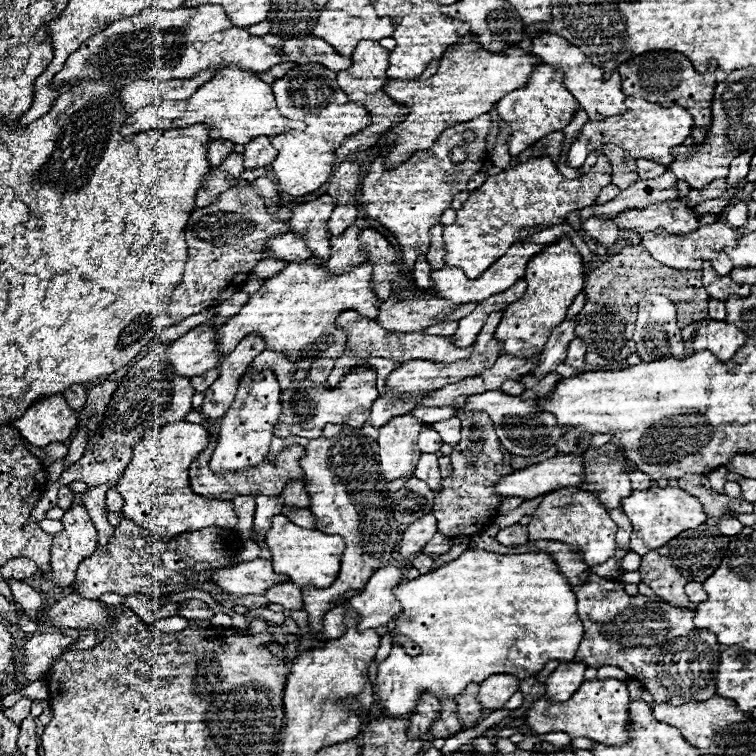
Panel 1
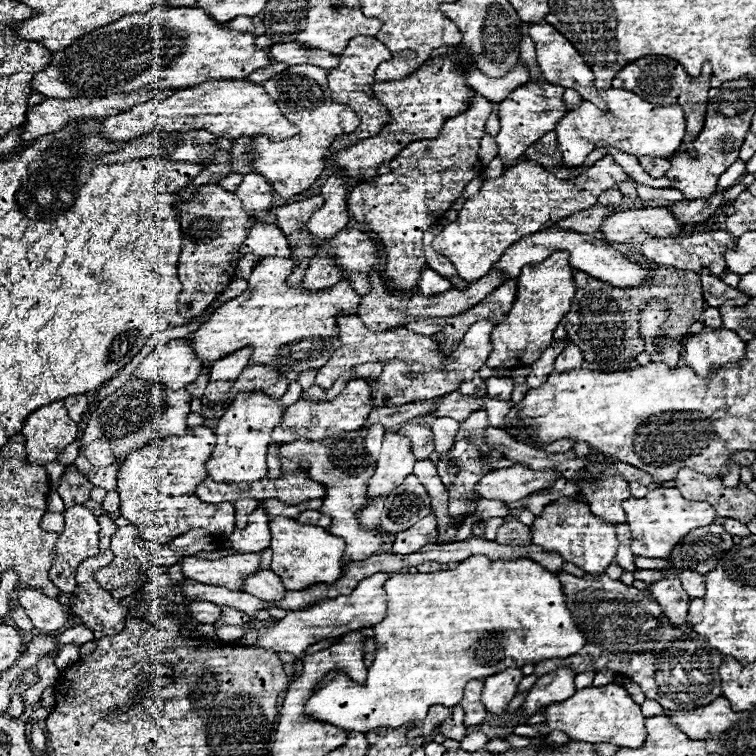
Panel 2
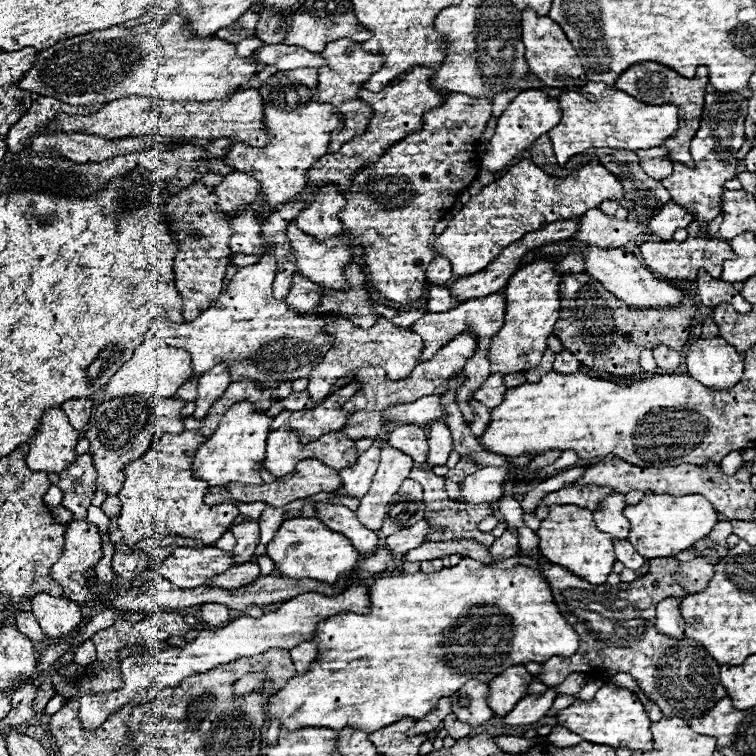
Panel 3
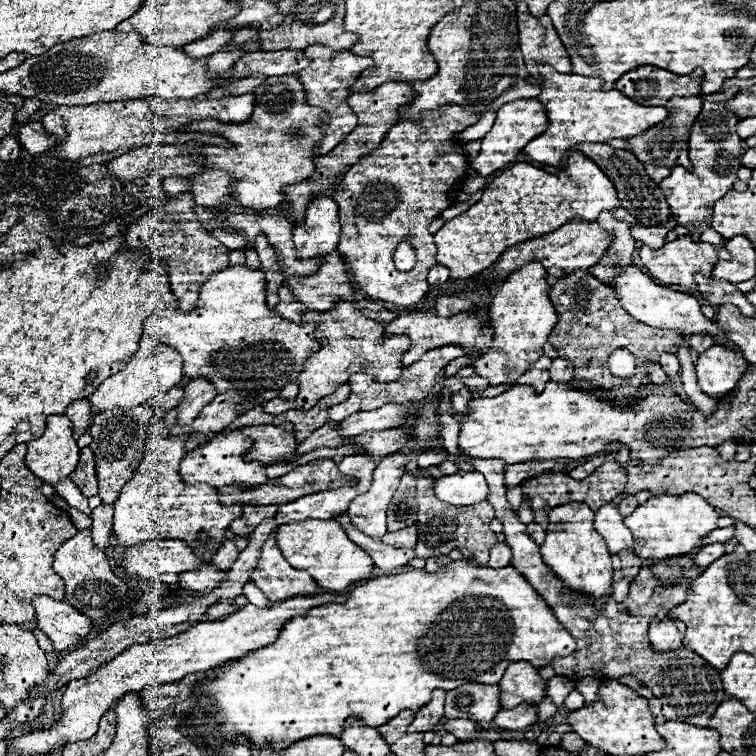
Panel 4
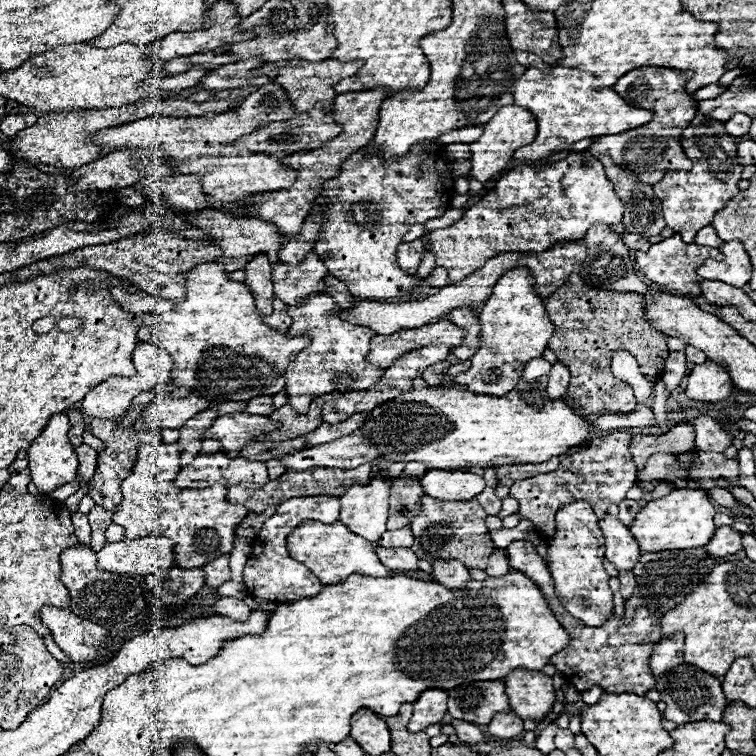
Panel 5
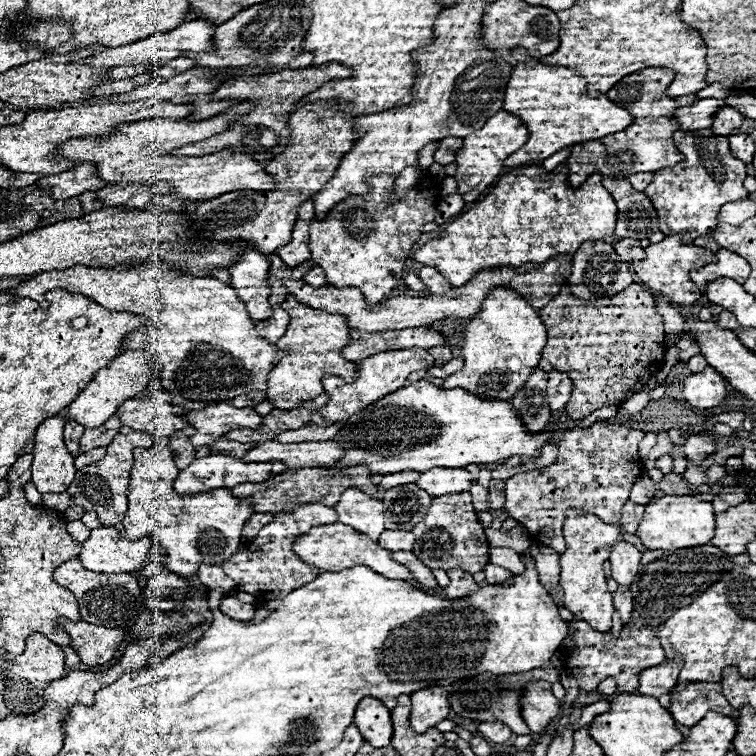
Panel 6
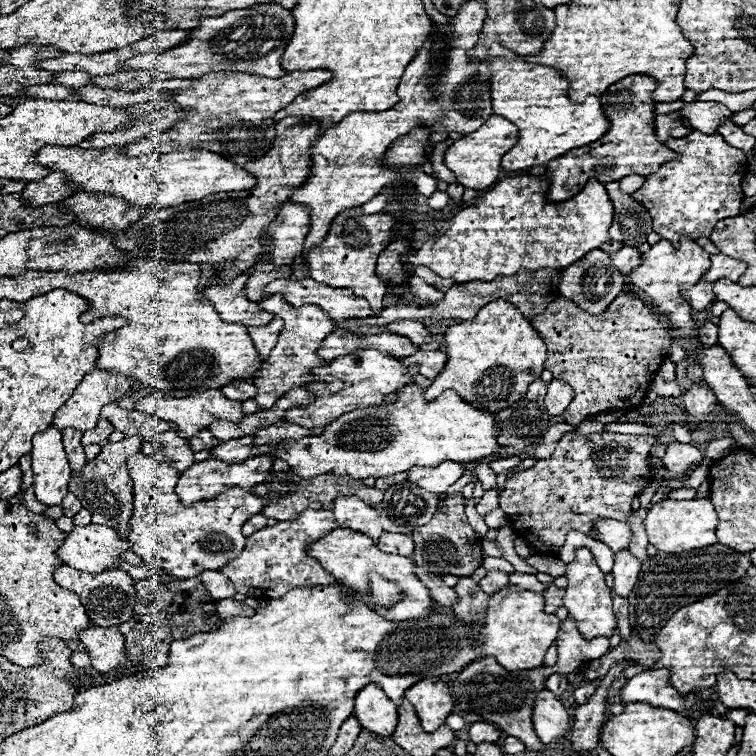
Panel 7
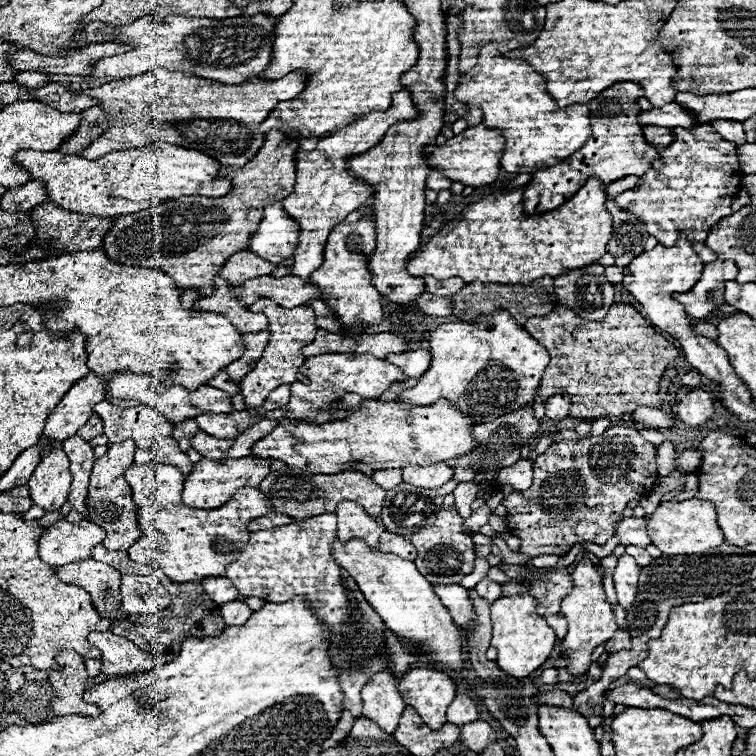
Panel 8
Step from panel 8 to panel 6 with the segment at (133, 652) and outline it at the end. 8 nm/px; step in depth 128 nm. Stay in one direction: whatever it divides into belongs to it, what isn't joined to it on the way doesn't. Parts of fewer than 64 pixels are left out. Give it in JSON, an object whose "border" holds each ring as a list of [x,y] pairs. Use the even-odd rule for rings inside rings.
{"border":[[[60,618],[60,628],[72,638],[72,648],[80,656],[80,662],[88,666],[100,666],[108,660],[112,660],[114,652],[118,650],[124,630],[122,628],[104,628],[104,626],[92,626],[84,620],[80,622],[68,622],[66,618]]]}

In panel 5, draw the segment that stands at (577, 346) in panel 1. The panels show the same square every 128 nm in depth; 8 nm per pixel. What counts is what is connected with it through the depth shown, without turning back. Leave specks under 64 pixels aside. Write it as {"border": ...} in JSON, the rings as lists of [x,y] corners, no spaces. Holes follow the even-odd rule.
{"border":[[[554,362],[550,370],[550,378],[548,378],[548,396],[562,398],[568,390],[568,382],[570,382],[570,370],[564,364]]]}

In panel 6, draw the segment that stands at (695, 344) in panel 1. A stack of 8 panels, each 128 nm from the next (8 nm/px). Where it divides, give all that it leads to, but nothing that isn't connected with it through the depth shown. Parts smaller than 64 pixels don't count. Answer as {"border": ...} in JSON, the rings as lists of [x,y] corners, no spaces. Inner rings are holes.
{"border":[[[706,366],[702,372],[690,374],[684,380],[684,398],[694,408],[714,408],[724,396],[726,380],[712,366]]]}

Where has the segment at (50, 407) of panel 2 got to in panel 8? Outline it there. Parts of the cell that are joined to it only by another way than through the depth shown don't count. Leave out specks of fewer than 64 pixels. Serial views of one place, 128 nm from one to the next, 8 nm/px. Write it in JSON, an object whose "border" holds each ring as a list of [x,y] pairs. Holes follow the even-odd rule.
{"border":[[[40,438],[44,446],[44,454],[40,454],[40,462],[32,472],[28,486],[32,502],[48,512],[60,510],[68,498],[70,490],[70,462],[62,444],[50,438]]]}

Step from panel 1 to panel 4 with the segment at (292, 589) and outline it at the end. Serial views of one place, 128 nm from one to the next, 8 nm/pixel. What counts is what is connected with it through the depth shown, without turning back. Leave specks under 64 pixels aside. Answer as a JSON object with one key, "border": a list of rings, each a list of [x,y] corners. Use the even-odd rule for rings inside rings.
{"border":[[[214,566],[202,568],[202,570],[194,570],[194,572],[184,572],[180,576],[178,588],[182,592],[212,592],[214,588],[218,588],[222,582],[226,582],[226,570],[216,570]]]}

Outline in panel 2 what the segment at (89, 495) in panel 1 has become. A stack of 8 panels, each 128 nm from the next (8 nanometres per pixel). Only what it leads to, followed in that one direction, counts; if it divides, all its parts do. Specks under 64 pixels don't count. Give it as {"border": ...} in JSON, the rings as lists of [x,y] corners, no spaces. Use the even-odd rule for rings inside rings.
{"border":[[[100,514],[96,516],[98,524],[100,524],[100,550],[96,556],[90,556],[80,568],[78,568],[78,574],[76,574],[76,590],[72,594],[72,598],[68,600],[68,608],[70,608],[70,614],[72,616],[78,616],[82,626],[90,628],[94,632],[94,640],[84,644],[82,650],[80,650],[80,656],[86,656],[90,650],[96,648],[96,640],[104,638],[104,636],[112,636],[112,634],[118,634],[122,630],[122,624],[126,622],[126,614],[128,614],[128,604],[120,604],[118,600],[112,598],[110,592],[102,590],[96,582],[94,582],[94,572],[98,572],[100,568],[104,568],[106,564],[112,562],[112,550],[110,550],[110,538],[112,534],[118,530],[118,526],[110,520],[108,514]]]}

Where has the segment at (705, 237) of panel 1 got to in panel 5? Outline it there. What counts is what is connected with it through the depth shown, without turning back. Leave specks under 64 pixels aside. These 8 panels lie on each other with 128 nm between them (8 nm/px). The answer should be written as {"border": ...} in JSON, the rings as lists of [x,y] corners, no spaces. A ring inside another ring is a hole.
{"border":[[[674,234],[658,244],[652,244],[652,248],[648,252],[636,252],[636,262],[640,266],[640,272],[654,284],[666,286],[668,290],[672,290],[674,294],[682,294],[682,296],[698,296],[700,294],[700,276],[696,274],[696,270],[708,260],[720,260],[724,258],[720,254],[718,248],[710,248],[710,246],[698,246],[698,244],[686,244],[682,242],[680,234]]]}

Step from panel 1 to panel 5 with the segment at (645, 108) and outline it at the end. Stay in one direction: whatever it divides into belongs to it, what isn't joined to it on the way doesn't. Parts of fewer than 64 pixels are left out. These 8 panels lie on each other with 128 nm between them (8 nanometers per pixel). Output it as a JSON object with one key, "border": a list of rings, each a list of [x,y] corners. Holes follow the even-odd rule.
{"border":[[[540,66],[528,68],[516,82],[514,104],[528,108],[538,120],[538,136],[532,144],[516,150],[516,160],[540,160],[566,150],[570,144],[584,138],[598,138],[620,134],[640,128],[654,118],[654,112],[634,108],[626,104],[612,88],[596,90],[590,85],[594,76],[589,72],[564,68],[564,66]]]}

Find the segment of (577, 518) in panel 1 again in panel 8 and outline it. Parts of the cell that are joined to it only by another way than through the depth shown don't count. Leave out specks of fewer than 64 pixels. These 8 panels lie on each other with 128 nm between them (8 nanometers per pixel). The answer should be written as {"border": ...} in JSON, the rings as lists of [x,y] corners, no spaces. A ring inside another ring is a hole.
{"border":[[[624,518],[616,524],[614,532],[620,538],[622,546],[634,544],[646,548],[648,544],[652,544],[650,536],[646,534],[646,518]],[[584,558],[578,563],[572,572],[572,590],[570,594],[562,600],[562,612],[568,620],[568,634],[564,636],[562,642],[562,650],[570,650],[568,656],[568,670],[572,672],[572,676],[582,676],[588,668],[590,668],[590,656],[594,652],[596,646],[604,644],[606,640],[610,640],[616,632],[616,616],[610,608],[610,602],[606,600],[606,592],[602,583],[602,576],[598,575],[594,570],[594,566],[589,559]]]}

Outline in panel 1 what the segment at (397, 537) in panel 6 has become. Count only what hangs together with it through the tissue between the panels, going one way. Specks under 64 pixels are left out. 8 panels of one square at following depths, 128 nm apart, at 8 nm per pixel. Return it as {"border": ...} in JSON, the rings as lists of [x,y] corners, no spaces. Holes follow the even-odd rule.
{"border":[[[430,512],[406,528],[404,538],[400,542],[400,554],[404,556],[418,554],[434,534],[436,534],[436,518]]]}

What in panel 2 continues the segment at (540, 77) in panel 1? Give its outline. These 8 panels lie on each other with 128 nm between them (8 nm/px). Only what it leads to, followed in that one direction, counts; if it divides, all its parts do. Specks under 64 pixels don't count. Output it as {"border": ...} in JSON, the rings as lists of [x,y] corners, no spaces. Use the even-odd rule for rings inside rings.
{"border":[[[532,78],[520,88],[512,90],[498,106],[500,112],[500,132],[496,136],[498,142],[498,158],[502,162],[510,162],[524,154],[528,146],[532,146],[536,140],[540,140],[544,134],[552,132],[556,128],[556,122],[564,118],[566,104],[562,100],[564,88],[552,86],[544,78]]]}

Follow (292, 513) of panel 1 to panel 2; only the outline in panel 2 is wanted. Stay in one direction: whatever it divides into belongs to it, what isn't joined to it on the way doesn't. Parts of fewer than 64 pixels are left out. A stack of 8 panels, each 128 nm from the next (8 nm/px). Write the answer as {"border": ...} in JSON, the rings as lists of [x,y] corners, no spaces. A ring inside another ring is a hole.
{"border":[[[306,510],[296,520],[300,524],[310,524],[310,526],[320,526],[320,528],[328,528],[330,526],[330,516],[324,516],[318,510]]]}

